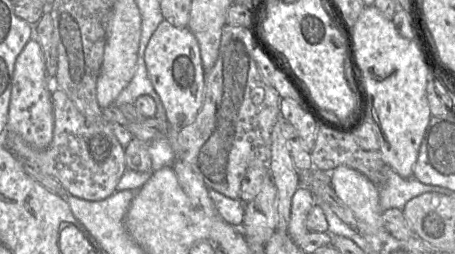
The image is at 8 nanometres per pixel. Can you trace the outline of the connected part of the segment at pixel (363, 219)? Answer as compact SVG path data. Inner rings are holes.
M340 165L332 170L332 189L357 220L355 230L362 235L386 230L383 226L378 187L362 173Z

